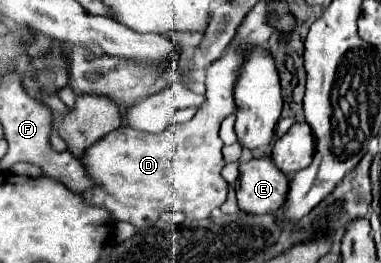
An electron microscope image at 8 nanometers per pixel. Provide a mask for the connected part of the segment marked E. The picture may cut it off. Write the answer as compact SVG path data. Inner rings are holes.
M269 158L241 162L239 172L235 190L243 212L267 214L283 208L289 192L289 178L279 172Z

